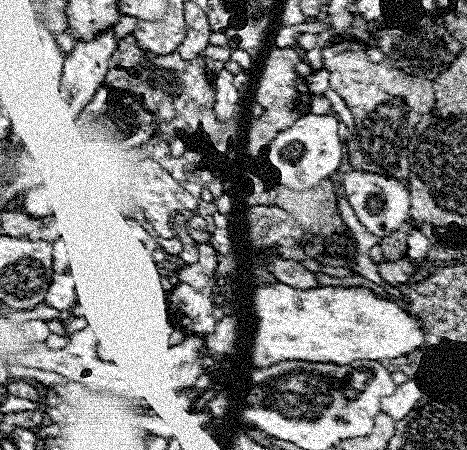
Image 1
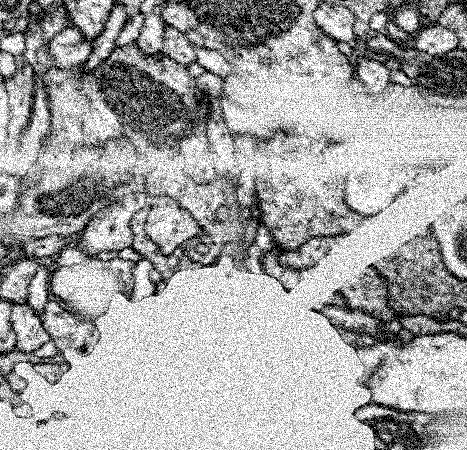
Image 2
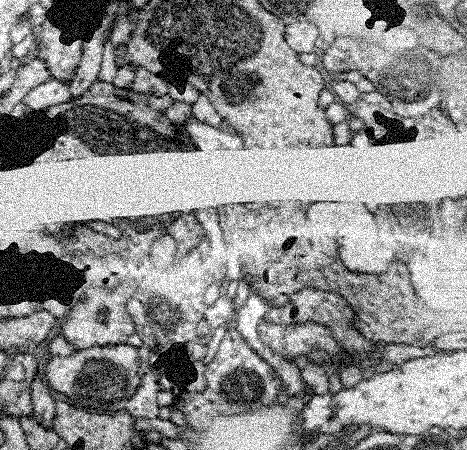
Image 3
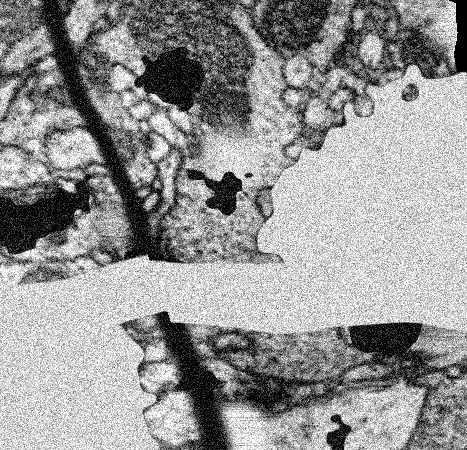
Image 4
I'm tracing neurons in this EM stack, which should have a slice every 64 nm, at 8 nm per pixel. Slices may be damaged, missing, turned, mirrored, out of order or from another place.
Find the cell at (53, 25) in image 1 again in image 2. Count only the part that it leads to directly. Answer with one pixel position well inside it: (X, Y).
(71, 49)

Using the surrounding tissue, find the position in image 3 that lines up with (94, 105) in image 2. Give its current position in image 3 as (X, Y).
(67, 141)

